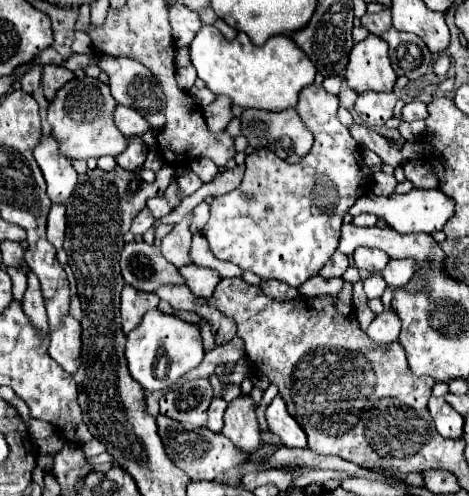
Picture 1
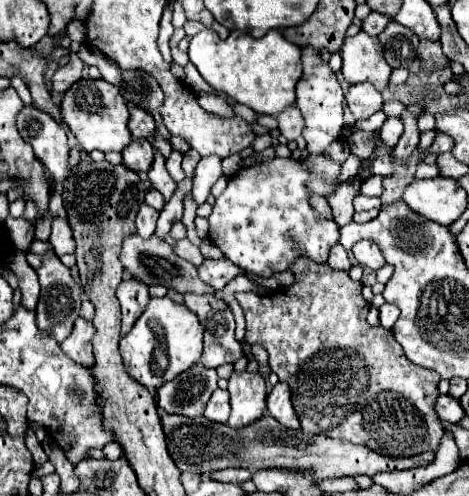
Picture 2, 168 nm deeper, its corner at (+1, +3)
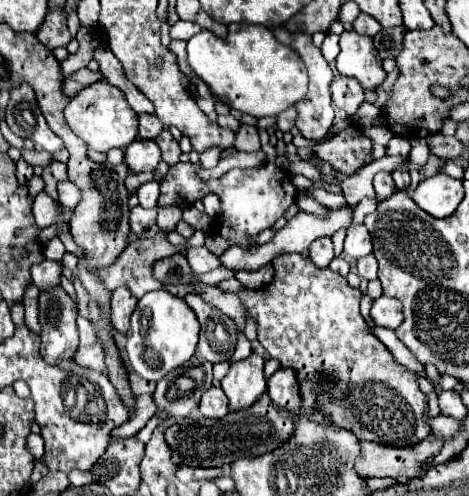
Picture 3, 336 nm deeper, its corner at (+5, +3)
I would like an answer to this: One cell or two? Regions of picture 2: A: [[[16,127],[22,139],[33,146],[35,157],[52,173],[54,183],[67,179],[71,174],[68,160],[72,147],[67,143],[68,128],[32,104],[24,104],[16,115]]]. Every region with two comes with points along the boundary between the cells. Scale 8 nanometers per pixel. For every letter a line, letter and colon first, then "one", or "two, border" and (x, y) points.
A: one

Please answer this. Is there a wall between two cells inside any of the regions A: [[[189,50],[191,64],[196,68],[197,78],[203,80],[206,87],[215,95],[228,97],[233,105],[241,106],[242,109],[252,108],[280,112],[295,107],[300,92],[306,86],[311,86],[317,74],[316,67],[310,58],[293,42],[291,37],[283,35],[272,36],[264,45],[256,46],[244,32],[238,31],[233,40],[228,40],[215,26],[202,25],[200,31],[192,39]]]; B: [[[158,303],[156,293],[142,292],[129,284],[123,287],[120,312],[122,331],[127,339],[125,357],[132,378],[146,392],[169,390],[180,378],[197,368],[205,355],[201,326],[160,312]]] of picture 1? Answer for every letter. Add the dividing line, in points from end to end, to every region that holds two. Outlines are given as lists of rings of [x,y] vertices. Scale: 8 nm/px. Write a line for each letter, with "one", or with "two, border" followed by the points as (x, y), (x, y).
A: one
B: two, border (156, 309), (149, 310), (126, 335)

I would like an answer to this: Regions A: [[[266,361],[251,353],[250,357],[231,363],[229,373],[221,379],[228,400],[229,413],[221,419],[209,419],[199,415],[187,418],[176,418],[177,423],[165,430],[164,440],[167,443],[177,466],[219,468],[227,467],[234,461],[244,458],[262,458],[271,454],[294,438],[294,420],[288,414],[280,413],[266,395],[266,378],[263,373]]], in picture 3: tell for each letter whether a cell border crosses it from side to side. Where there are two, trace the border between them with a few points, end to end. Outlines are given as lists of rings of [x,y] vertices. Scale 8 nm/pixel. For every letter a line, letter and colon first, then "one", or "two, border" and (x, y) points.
A: two, border (265, 394), (251, 406), (230, 412)

